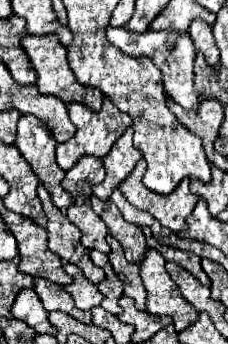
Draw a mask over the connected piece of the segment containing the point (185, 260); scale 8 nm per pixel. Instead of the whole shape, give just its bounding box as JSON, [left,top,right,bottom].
[143,226,211,288]

